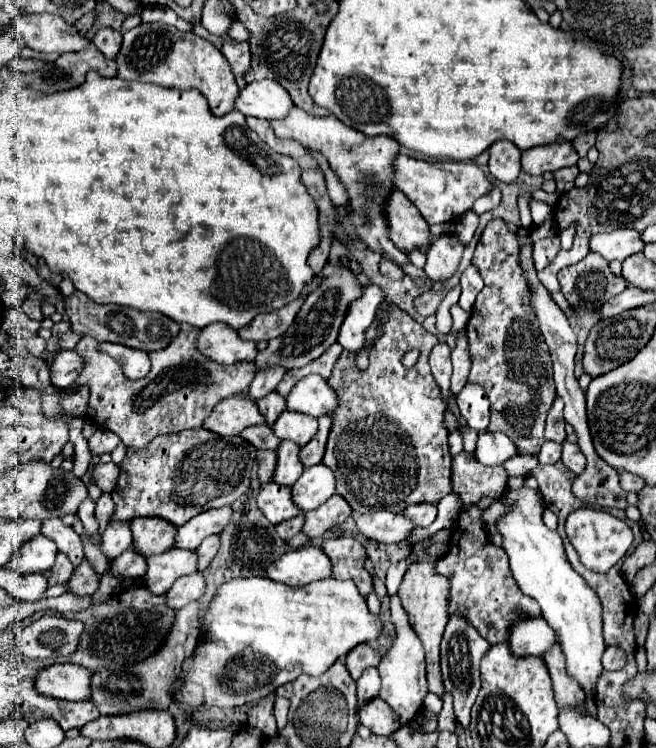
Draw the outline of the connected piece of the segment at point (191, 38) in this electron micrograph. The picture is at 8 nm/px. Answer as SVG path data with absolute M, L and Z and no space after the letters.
M141 23L123 33L123 45L115 61L119 67L119 79L155 83L171 89L197 89L205 95L215 115L225 115L235 109L239 87L225 55L213 43L197 37L195 33L185 33L163 23Z

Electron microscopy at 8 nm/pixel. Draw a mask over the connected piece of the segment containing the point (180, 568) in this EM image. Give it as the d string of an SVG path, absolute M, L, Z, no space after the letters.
M173 547L163 555L153 555L147 559L147 565L145 585L151 589L151 593L165 593L171 589L175 579L197 571L197 555L195 551Z

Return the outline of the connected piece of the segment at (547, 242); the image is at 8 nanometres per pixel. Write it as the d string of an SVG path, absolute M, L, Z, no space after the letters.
M558 235L535 243L533 246L533 259L537 271L543 270L551 263L560 250L560 238Z

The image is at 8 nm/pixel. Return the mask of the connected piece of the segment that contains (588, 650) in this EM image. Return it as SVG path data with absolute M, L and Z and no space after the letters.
M521 487L505 491L503 499L513 499L515 507L503 519L499 519L499 533L503 535L503 549L509 555L513 577L519 589L533 597L543 613L543 619L549 627L559 635L561 651L565 655L567 673L575 679L587 697L595 697L595 683L599 683L599 675L603 675L601 657L607 649L603 641L601 629L601 603L595 591L583 583L583 577L571 567L567 561L561 535L545 527L541 513L545 503L539 491Z

